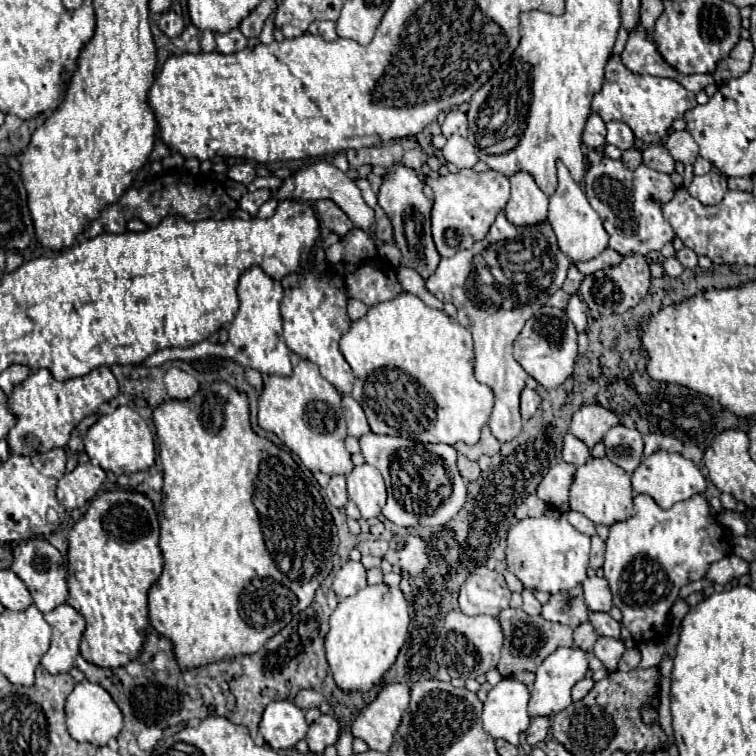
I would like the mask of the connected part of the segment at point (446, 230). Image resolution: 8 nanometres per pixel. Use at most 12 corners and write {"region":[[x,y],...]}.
{"region":[[494,170],[436,180],[432,238],[442,258],[488,234],[510,198]]}

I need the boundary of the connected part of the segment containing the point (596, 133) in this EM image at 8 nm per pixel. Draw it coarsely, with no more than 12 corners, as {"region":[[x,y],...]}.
{"region":[[590,114],[582,142],[588,148],[606,144],[606,124]]}

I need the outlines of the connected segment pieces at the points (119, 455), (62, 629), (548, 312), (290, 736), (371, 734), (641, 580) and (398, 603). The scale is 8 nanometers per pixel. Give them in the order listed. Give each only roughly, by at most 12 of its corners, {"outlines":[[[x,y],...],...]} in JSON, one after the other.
{"outlines":[[[118,406],[90,426],[92,464],[132,474],[156,462],[152,432]],[[70,604],[44,614],[52,628],[42,666],[68,672],[78,656],[86,620]],[[544,306],[524,324],[514,358],[544,388],[572,374],[576,328]],[[286,700],[264,708],[260,734],[292,748],[308,732],[304,712]],[[386,684],[352,724],[354,738],[388,752],[410,688]],[[704,494],[610,526],[604,578],[636,642],[730,544]],[[366,586],[332,612],[326,660],[368,692],[408,636],[400,588]]]}

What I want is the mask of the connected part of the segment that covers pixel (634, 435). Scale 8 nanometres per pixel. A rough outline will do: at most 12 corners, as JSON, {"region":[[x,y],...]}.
{"region":[[624,424],[604,436],[606,458],[632,474],[644,458],[642,434]]}

